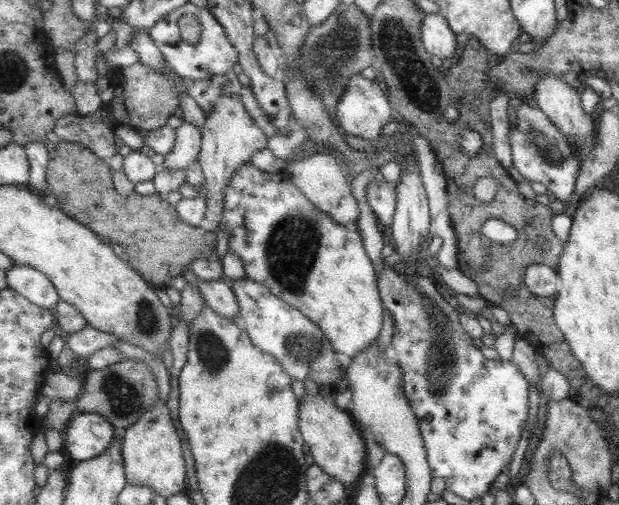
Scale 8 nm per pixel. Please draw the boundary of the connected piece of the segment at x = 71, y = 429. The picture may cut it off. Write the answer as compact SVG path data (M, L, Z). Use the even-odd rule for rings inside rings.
M78 412L65 432L64 445L73 465L103 454L112 445L116 426L99 413Z

